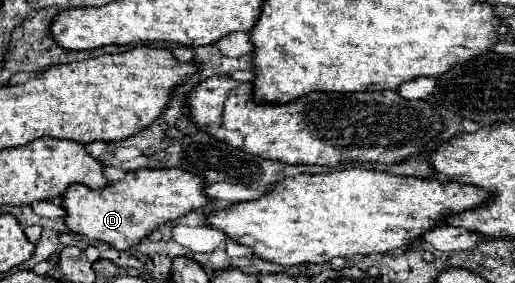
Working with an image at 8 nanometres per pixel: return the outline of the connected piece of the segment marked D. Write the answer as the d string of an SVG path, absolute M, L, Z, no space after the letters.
M141 168L137 172L129 172L125 180L121 182L113 182L103 190L89 190L87 186L71 186L65 196L63 196L63 208L67 212L67 216L63 218L65 224L69 226L69 230L77 232L77 234L85 234L87 238L111 244L117 250L127 250L131 246L137 246L141 240L145 240L153 230L157 230L159 226L163 226L165 222L173 222L177 218L183 218L185 214L205 206L211 198L205 194L205 180L183 172L183 170L147 170Z

